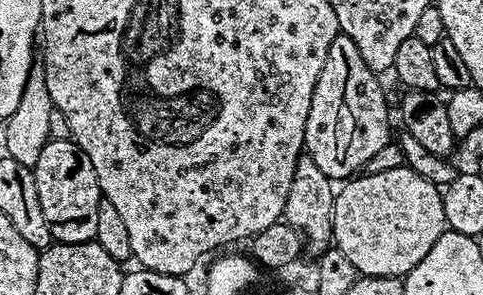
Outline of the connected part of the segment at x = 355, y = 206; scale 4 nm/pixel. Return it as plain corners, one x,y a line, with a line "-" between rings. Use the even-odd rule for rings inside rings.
406,165
391,172
362,173
342,186
336,191
333,242
355,264
358,275
401,278
409,274
447,229
442,191

